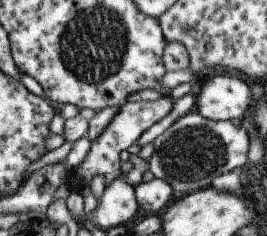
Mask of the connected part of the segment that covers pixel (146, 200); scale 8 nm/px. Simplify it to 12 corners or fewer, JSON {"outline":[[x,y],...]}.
{"outline":[[153,178],[135,188],[139,206],[146,213],[167,209],[174,188]]}

